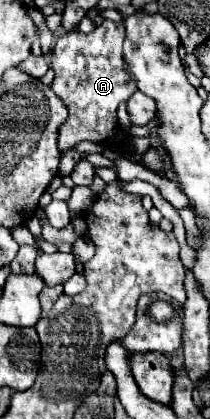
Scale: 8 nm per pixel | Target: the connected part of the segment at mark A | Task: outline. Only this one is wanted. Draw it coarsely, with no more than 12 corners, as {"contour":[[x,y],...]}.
{"contour":[[123,23],[71,31],[49,53],[69,109],[59,149],[127,149],[117,107],[137,91]]}

